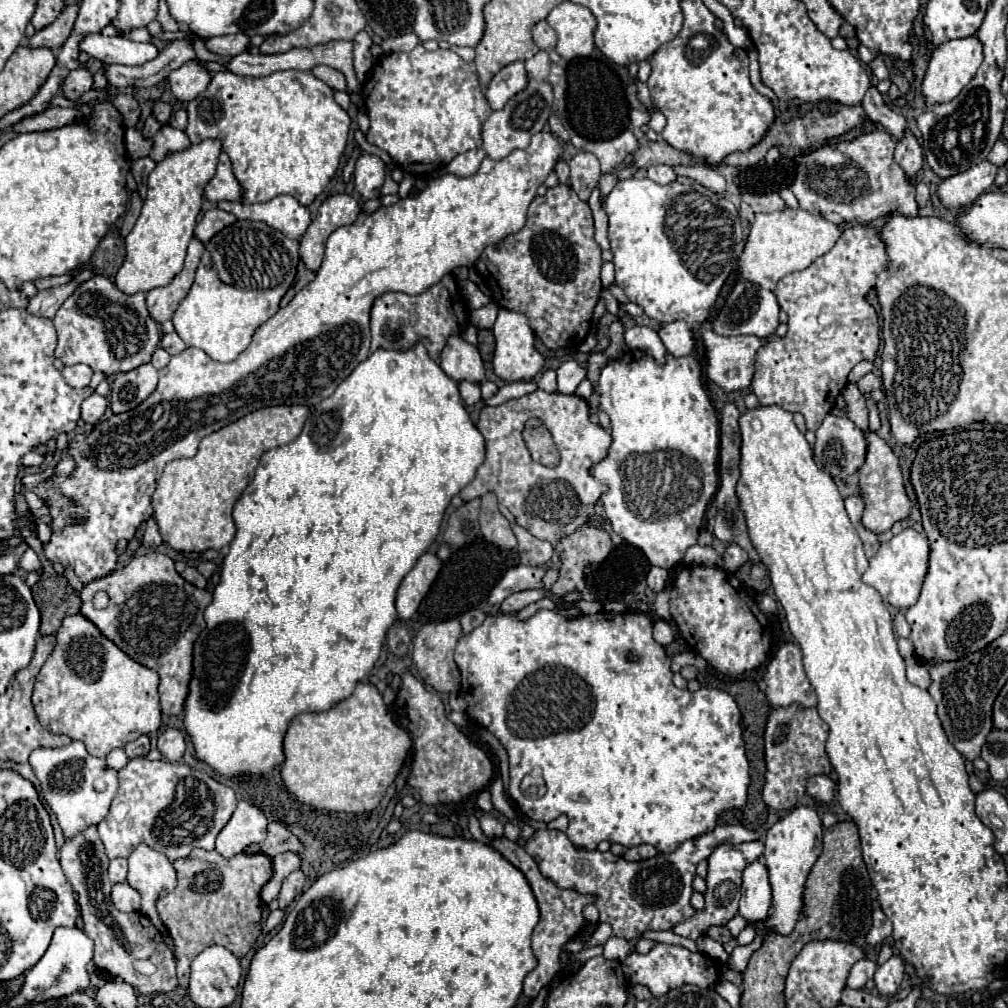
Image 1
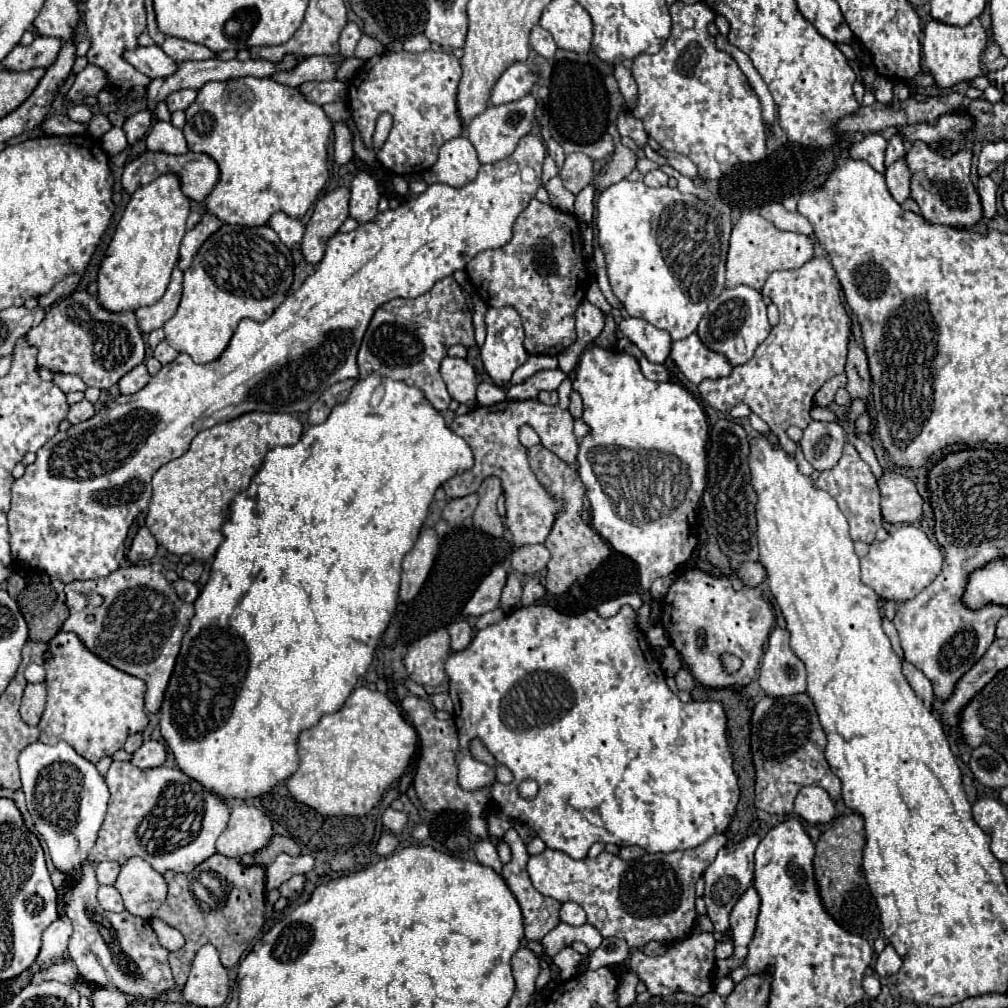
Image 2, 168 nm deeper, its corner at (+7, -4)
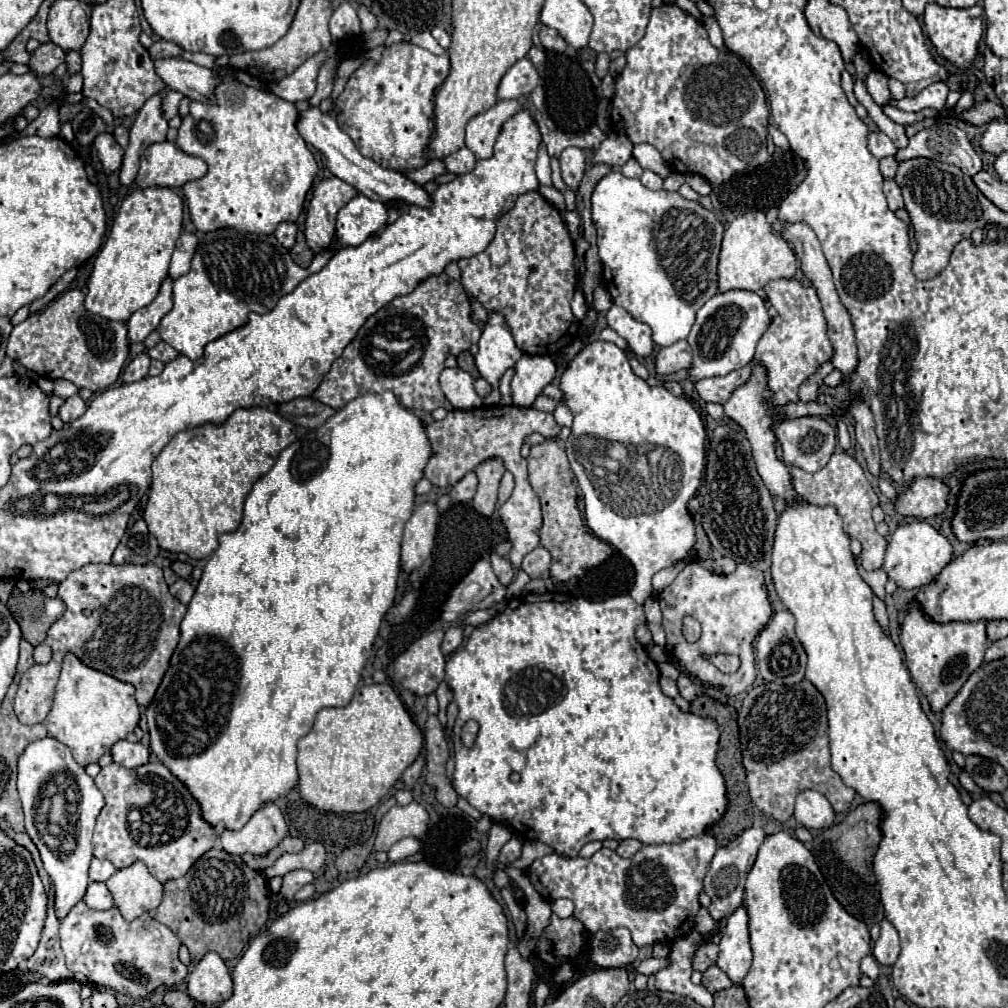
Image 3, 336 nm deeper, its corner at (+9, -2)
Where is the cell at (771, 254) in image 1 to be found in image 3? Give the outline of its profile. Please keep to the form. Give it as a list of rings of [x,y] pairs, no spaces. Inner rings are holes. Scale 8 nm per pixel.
[[[749,212],[735,218],[725,234],[719,254],[719,292],[729,290],[761,290],[767,282],[777,278],[793,278],[797,272],[797,258],[789,248],[785,238],[777,238],[771,232],[771,226],[765,220],[763,212]]]

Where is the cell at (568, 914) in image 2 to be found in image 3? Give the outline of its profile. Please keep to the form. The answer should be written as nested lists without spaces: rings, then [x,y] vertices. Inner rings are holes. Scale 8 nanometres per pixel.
[[[553,900],[551,902],[551,910],[559,918],[569,918],[573,914],[573,902],[569,902],[569,900]]]

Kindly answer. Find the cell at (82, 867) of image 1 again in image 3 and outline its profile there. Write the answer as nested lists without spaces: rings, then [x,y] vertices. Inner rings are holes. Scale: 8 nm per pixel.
[[[77,902],[61,920],[61,948],[71,972],[85,974],[91,984],[109,986],[131,998],[143,998],[159,986],[175,986],[185,980],[189,968],[179,960],[179,938],[149,914],[125,922],[117,908],[97,912]],[[131,964],[131,966],[129,966]]]

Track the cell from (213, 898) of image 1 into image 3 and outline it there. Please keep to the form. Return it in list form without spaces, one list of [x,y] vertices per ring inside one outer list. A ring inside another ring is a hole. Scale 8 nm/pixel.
[[[217,846],[207,850],[193,866],[191,870],[177,880],[165,882],[165,892],[161,904],[149,912],[157,922],[171,928],[181,944],[185,944],[191,952],[193,964],[197,964],[207,952],[217,952],[223,960],[237,958],[251,938],[255,938],[261,928],[265,926],[269,918],[269,886],[267,878],[263,880],[263,874],[245,866],[241,856],[229,854],[225,850],[219,850]]]

